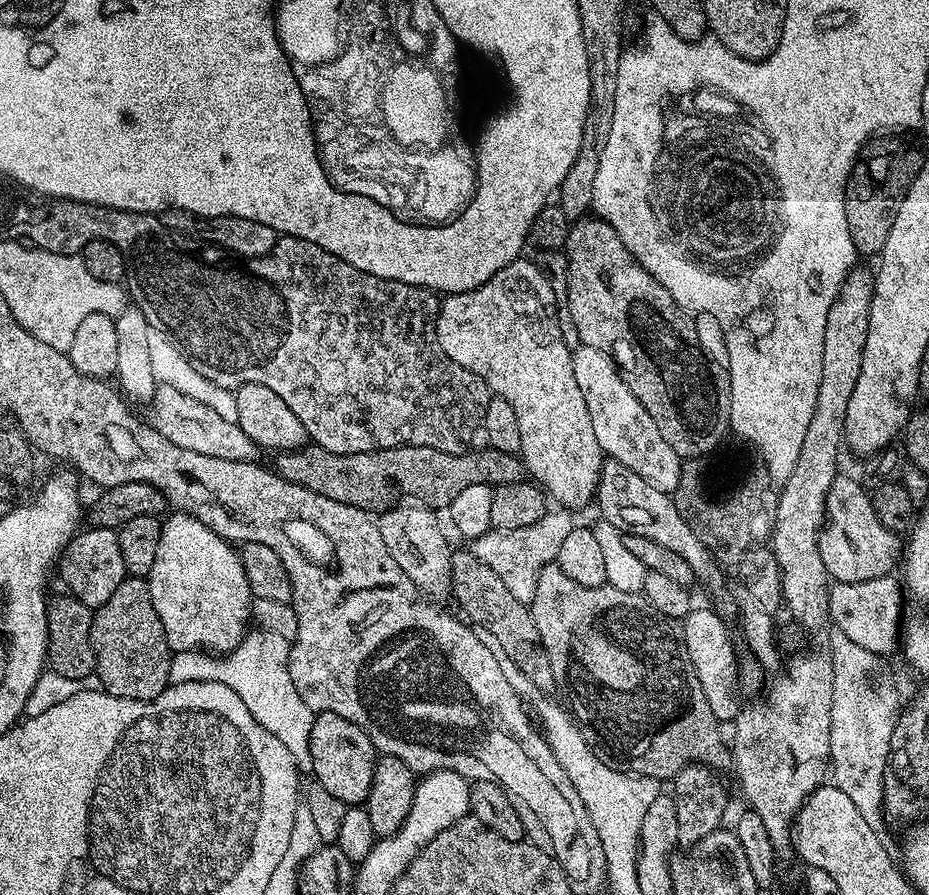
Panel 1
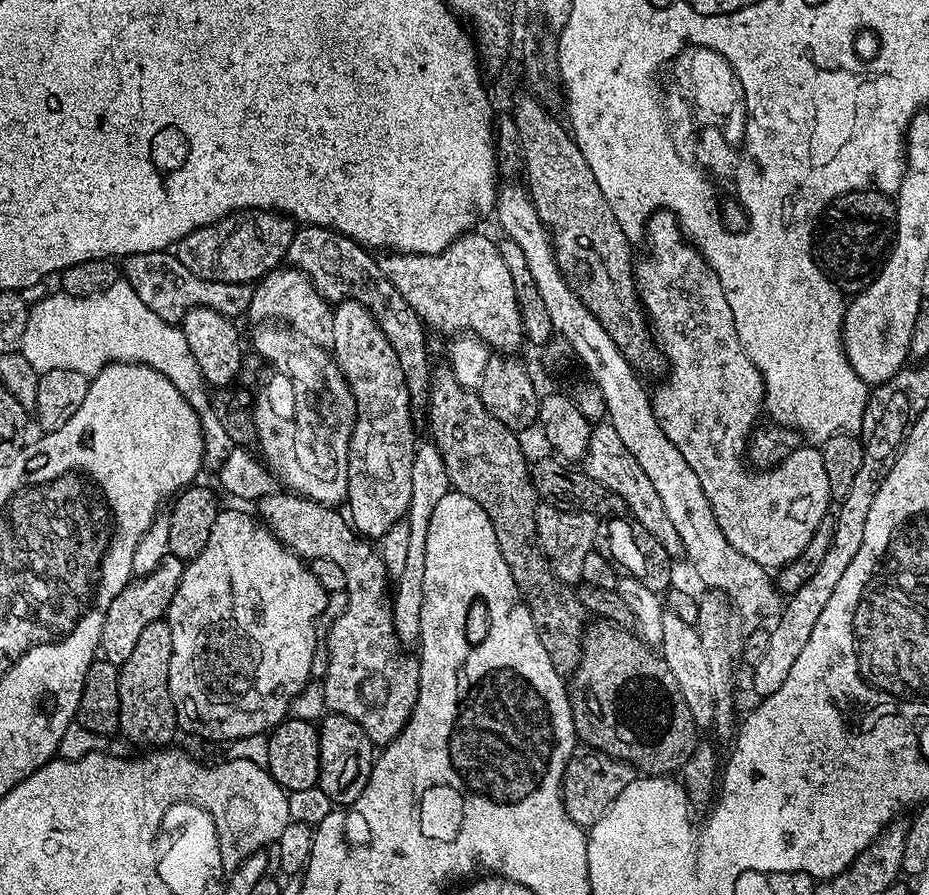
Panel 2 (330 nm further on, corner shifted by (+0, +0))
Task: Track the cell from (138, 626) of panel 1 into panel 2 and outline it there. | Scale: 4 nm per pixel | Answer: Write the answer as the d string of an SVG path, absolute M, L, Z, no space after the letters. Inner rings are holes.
M167 619L150 622L138 642L134 642L134 650L130 658L119 665L118 702L120 703L120 732L128 740L144 746L168 746L178 736L176 711L170 698L170 654L172 639Z

